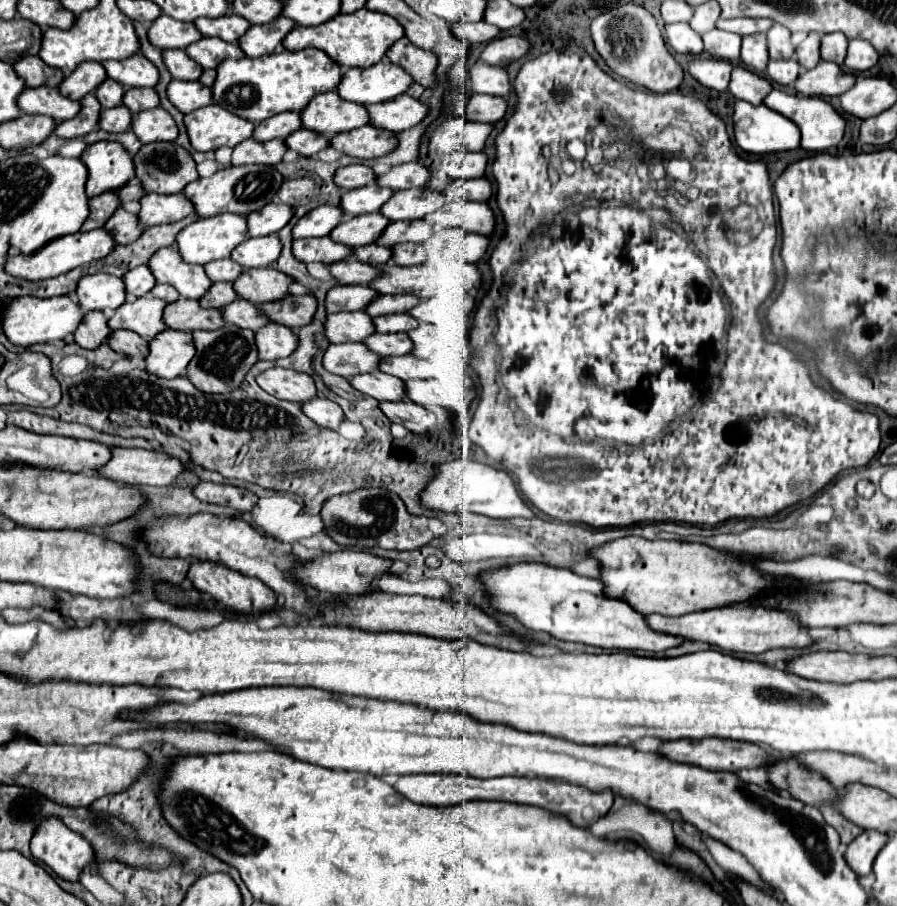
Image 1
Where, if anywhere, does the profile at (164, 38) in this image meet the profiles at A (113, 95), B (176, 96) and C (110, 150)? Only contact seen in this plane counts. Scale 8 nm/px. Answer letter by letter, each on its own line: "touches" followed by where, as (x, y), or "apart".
A: apart
B: apart
C: apart

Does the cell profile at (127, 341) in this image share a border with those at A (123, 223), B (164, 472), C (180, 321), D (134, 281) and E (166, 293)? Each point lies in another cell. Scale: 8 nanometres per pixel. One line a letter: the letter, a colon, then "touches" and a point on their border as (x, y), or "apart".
A: apart
B: apart
C: apart
D: apart
E: apart

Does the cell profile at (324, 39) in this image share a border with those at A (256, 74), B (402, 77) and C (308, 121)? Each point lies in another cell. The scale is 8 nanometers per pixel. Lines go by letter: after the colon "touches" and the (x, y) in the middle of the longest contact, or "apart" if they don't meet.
A: touches (317, 49)
B: touches (365, 67)
C: apart

